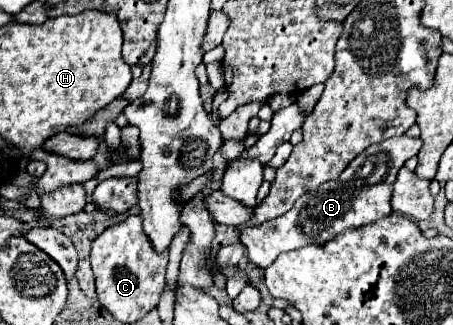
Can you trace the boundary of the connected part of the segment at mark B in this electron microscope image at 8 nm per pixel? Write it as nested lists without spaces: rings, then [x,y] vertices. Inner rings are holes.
[[[407,135],[369,145],[337,179],[325,181],[319,185],[319,189],[315,189],[315,193],[305,193],[299,197],[293,209],[289,209],[285,215],[255,227],[247,227],[239,235],[239,241],[247,249],[249,263],[259,269],[267,269],[275,257],[279,257],[279,253],[293,251],[303,245],[325,245],[331,241],[331,237],[335,237],[335,233],[343,233],[343,229],[359,229],[373,223],[373,185],[391,185],[403,163],[417,155],[419,149],[421,139]]]

